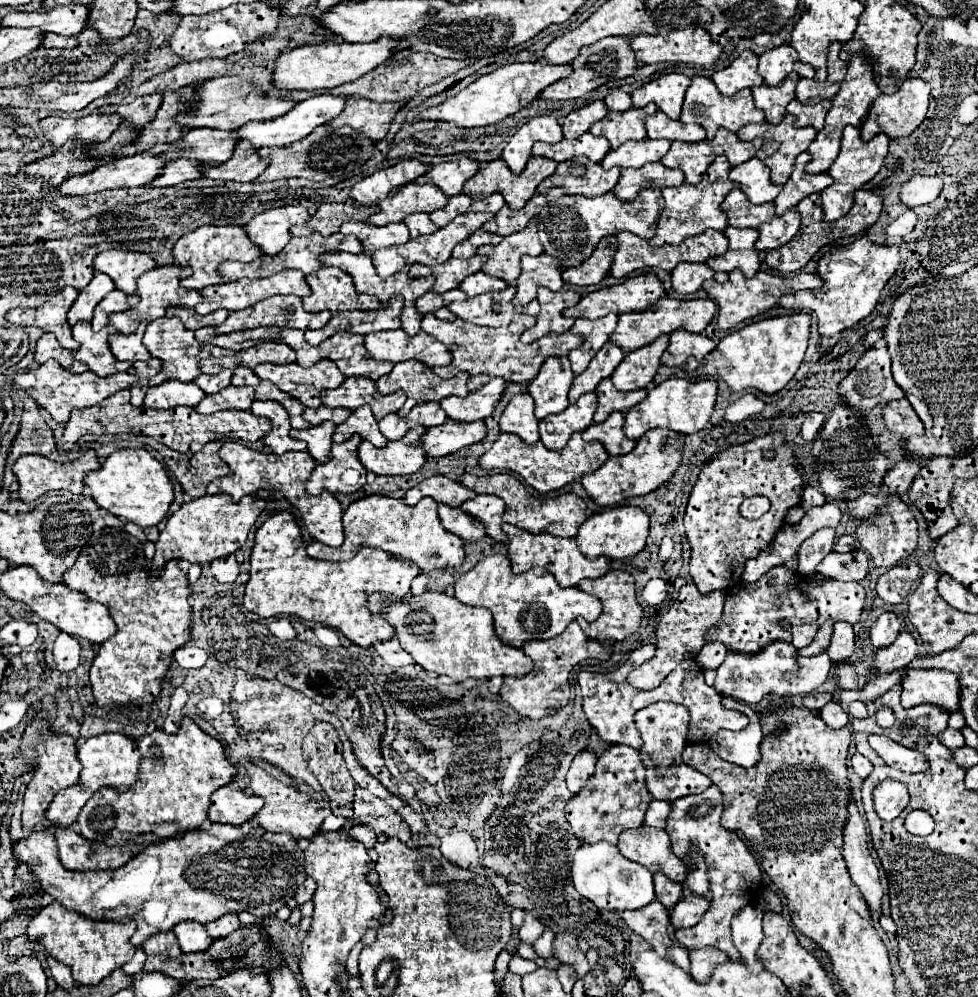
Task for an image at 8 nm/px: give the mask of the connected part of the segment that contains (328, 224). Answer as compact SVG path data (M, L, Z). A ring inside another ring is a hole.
M324 203L318 207L316 215L302 223L302 225L294 225L290 231L292 235L310 235L310 233L320 233L324 237L336 233L340 229L342 223L346 221L368 221L370 215L378 213L380 207L372 205L356 205L356 203Z

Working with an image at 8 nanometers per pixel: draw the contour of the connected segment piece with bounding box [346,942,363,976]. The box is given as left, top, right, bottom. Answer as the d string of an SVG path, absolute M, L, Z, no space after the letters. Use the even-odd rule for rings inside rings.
M358 942L351 950L347 962L346 962L346 970L348 971L351 976L357 975L356 974L356 966L358 965L358 957L360 951L363 948L363 944Z

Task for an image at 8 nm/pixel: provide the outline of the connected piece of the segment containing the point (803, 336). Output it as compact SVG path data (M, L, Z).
M794 313L784 317L768 317L746 325L744 329L726 335L714 351L702 361L688 359L686 371L690 377L712 377L722 379L732 391L756 389L764 395L774 395L788 385L798 371L810 337L810 315Z

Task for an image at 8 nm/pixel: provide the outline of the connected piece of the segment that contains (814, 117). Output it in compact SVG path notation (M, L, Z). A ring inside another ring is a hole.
M794 99L790 105L788 105L788 113L792 113L796 117L794 125L796 127L814 127L818 131L822 131L824 127L824 117L828 113L828 109L832 107L830 101L822 101L818 105L804 105L804 103L798 103L798 99Z

